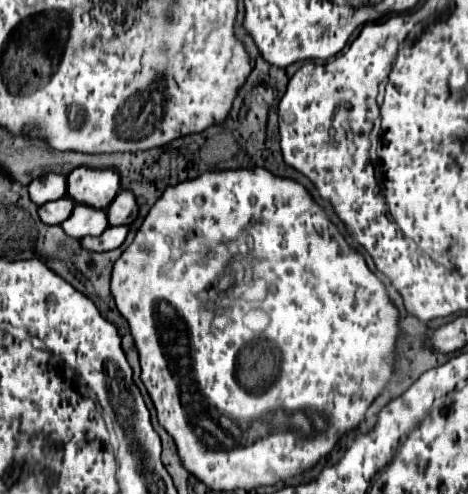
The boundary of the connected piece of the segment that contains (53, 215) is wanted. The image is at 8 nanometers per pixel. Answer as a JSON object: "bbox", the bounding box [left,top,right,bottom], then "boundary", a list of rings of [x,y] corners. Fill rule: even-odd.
{"bbox":[39,195,75,225],"boundary":[[[65,195],[63,199],[49,201],[49,203],[41,205],[39,215],[41,215],[41,221],[47,225],[61,225],[71,215],[73,207],[75,207],[73,199],[69,199],[69,195]]]}

